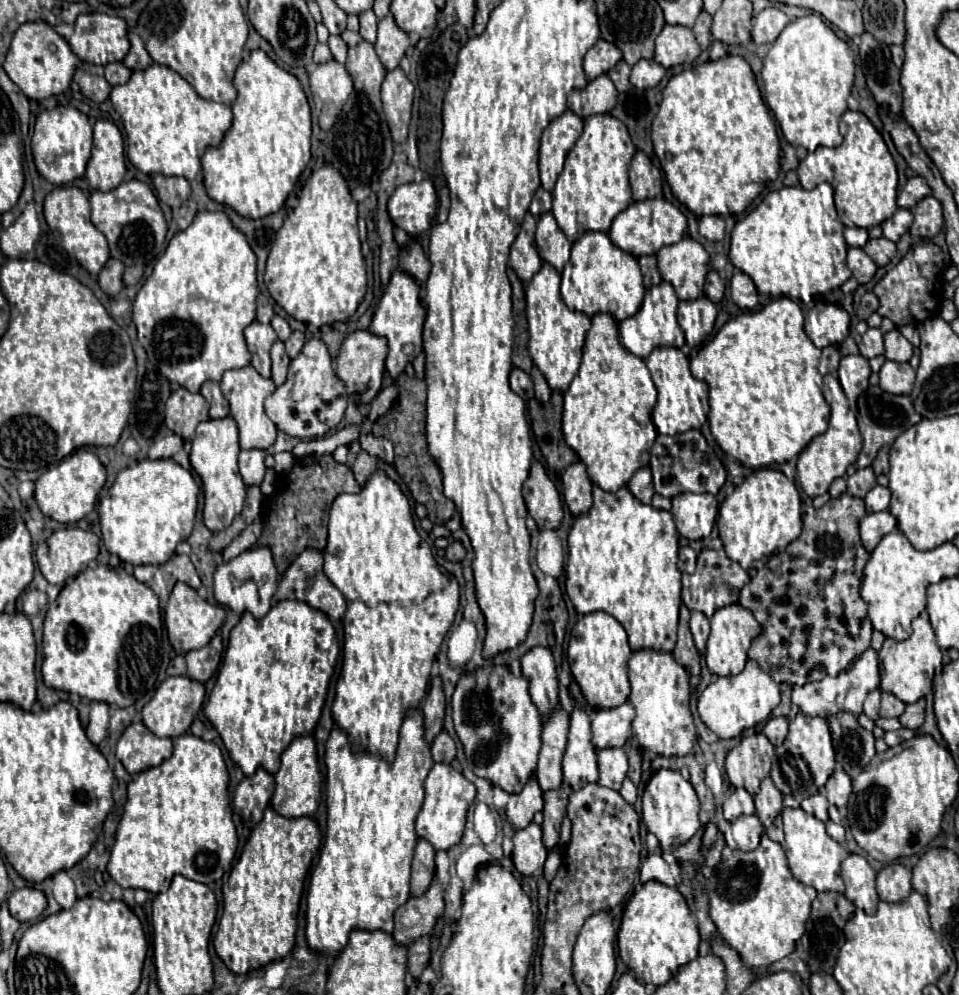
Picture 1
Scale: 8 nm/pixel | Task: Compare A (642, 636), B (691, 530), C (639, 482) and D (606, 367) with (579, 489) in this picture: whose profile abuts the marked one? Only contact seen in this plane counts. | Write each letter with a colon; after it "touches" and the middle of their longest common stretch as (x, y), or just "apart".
A: touches (591, 505)
B: apart
C: apart
D: touches (586, 471)

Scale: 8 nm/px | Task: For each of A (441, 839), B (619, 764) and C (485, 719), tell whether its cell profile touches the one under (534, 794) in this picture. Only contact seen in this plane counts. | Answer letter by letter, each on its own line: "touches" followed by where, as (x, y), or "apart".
A: apart
B: apart
C: touches (523, 787)

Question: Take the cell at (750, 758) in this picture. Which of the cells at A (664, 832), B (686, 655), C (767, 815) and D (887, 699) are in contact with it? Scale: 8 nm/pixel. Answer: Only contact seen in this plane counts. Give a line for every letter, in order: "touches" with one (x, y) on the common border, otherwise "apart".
A: apart
B: apart
C: touches (760, 785)
D: apart

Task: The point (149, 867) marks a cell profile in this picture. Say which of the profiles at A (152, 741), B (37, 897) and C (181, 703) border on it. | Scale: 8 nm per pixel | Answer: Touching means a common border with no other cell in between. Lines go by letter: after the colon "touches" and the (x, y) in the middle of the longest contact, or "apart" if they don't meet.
A: touches (158, 764)
B: apart
C: touches (180, 734)

